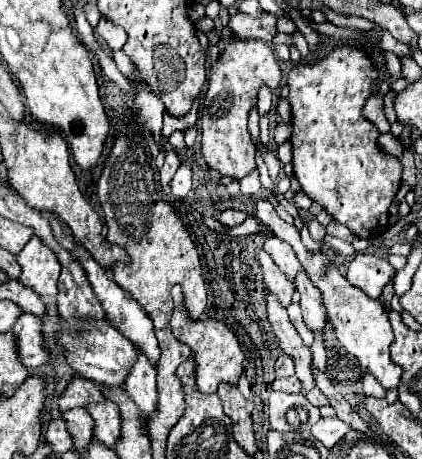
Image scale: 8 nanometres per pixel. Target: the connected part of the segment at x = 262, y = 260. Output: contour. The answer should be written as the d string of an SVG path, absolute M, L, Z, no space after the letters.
M257 248L255 258L263 270L263 280L269 286L269 290L279 298L279 302L283 306L289 306L291 296L295 292L295 286L287 280L287 276L277 268L277 264L271 260L271 256L263 248Z

